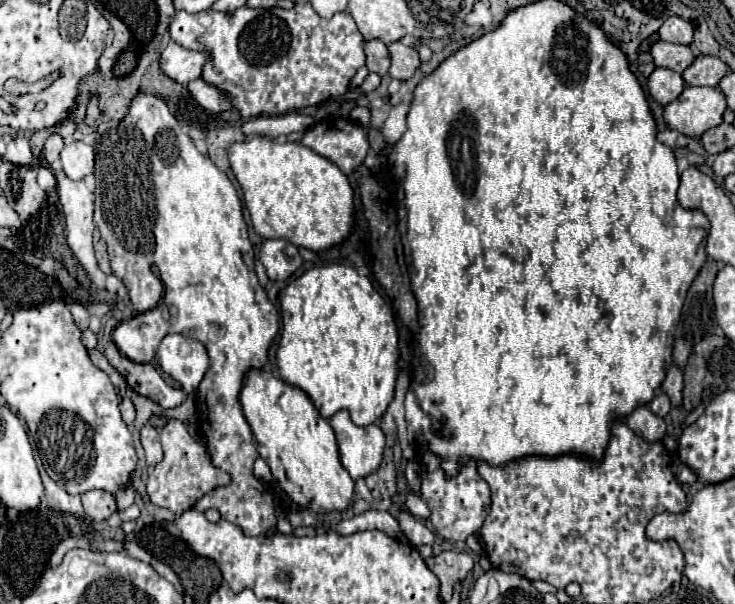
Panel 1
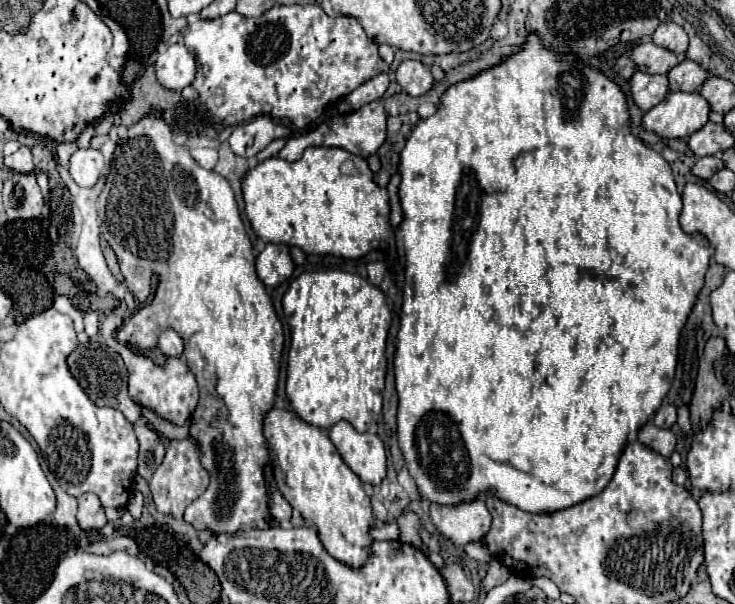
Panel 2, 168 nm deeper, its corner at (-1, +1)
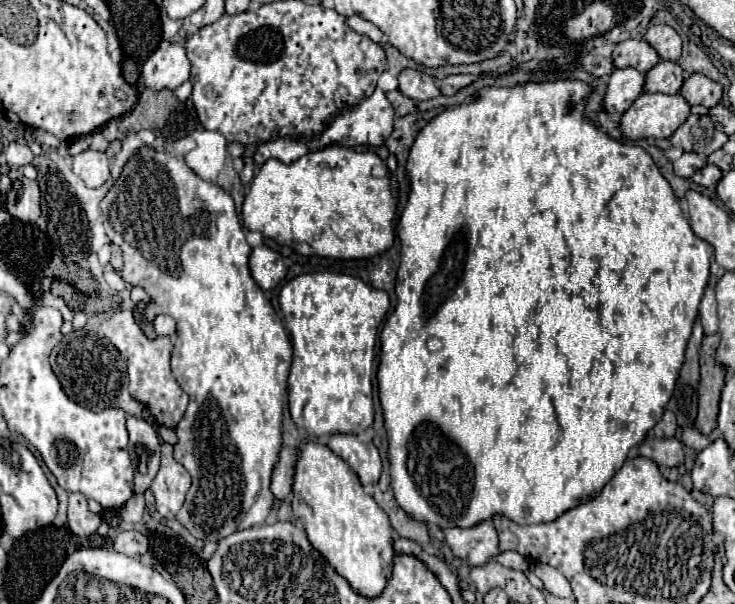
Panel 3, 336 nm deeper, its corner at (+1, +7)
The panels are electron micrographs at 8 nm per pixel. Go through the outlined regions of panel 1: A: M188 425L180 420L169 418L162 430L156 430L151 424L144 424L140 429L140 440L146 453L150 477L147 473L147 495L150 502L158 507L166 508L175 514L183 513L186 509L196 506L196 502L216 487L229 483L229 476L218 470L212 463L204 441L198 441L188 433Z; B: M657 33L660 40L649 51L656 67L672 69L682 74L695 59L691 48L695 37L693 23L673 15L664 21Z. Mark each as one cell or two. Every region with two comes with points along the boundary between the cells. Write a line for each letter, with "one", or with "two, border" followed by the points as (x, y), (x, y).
A: two, border (160, 431), (162, 457), (150, 467)
B: two, border (660, 40), (675, 42), (690, 45)

